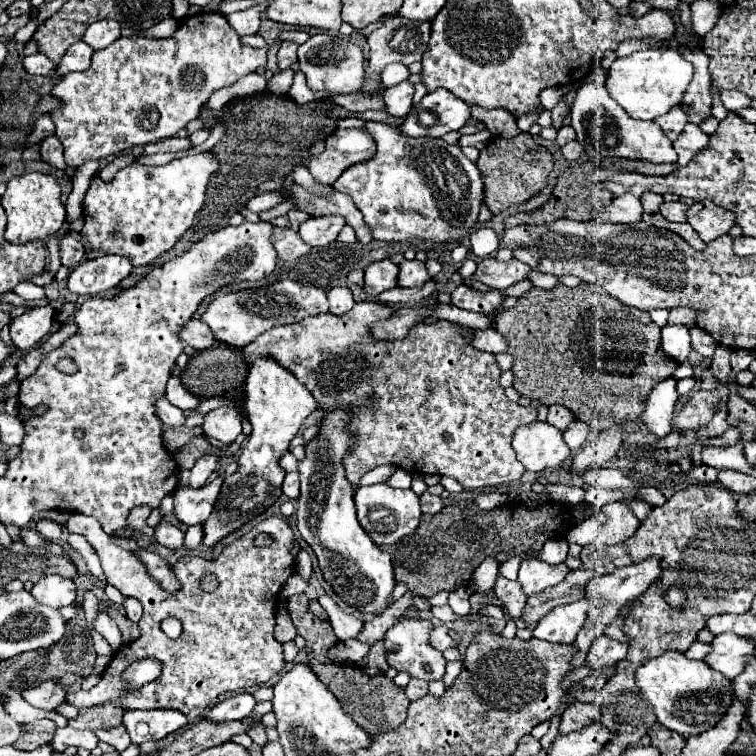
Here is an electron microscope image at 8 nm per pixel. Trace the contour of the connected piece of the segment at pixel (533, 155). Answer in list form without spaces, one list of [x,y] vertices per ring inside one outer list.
[[[522,132],[512,140],[492,138],[480,152],[476,164],[486,184],[486,206],[492,214],[500,214],[506,208],[524,204],[526,200],[536,196],[548,184],[548,174],[554,166],[554,160],[546,148],[536,146],[528,132]]]

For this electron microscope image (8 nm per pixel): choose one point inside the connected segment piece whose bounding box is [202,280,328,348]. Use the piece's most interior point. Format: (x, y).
(237, 318)

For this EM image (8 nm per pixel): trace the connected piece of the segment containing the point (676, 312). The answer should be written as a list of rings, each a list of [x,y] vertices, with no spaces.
[[[672,308],[668,316],[668,324],[682,324],[692,328],[696,324],[696,312],[692,308]]]

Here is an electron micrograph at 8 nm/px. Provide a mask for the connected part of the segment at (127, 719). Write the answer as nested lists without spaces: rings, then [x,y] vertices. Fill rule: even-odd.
[[[132,710],[124,714],[122,726],[130,734],[132,742],[162,740],[164,736],[184,728],[186,716],[178,710]]]

